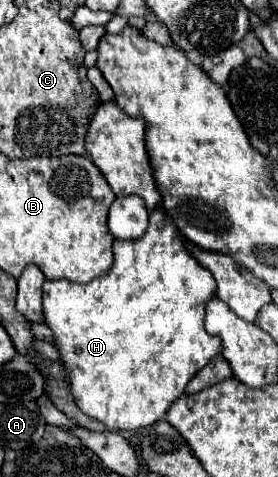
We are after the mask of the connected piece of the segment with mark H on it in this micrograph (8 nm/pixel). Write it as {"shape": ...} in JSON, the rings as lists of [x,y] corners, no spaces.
{"shape":[[[152,211],[150,215],[150,225],[146,229],[146,233],[140,237],[140,239],[134,239],[134,241],[114,241],[112,245],[112,253],[114,253],[114,263],[110,267],[110,271],[102,277],[96,277],[92,279],[90,283],[86,285],[78,285],[78,283],[70,283],[70,281],[46,281],[42,291],[44,291],[44,319],[46,319],[46,325],[52,329],[54,333],[54,347],[60,351],[60,357],[62,357],[62,365],[64,365],[64,371],[66,375],[70,377],[70,393],[74,397],[74,403],[76,407],[86,413],[88,417],[100,421],[102,425],[106,425],[110,431],[136,431],[140,427],[148,427],[156,421],[160,421],[166,413],[166,407],[172,405],[174,399],[178,399],[188,381],[212,359],[212,355],[220,353],[222,349],[222,341],[218,337],[212,337],[206,333],[204,329],[204,307],[206,307],[206,301],[214,297],[214,291],[216,291],[216,283],[214,283],[214,277],[212,273],[208,273],[206,267],[202,267],[188,251],[186,247],[182,245],[182,237],[178,233],[178,229],[174,227],[174,223],[170,219],[164,217],[162,211]]]}

